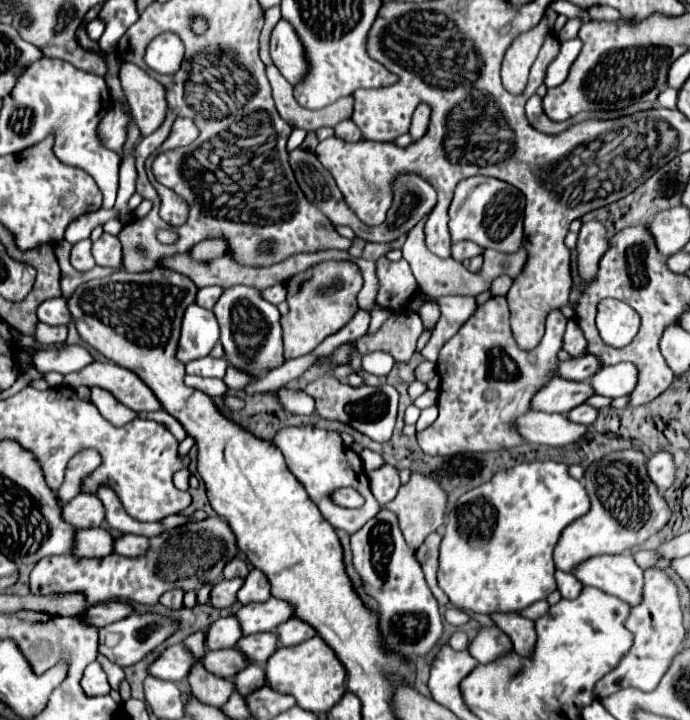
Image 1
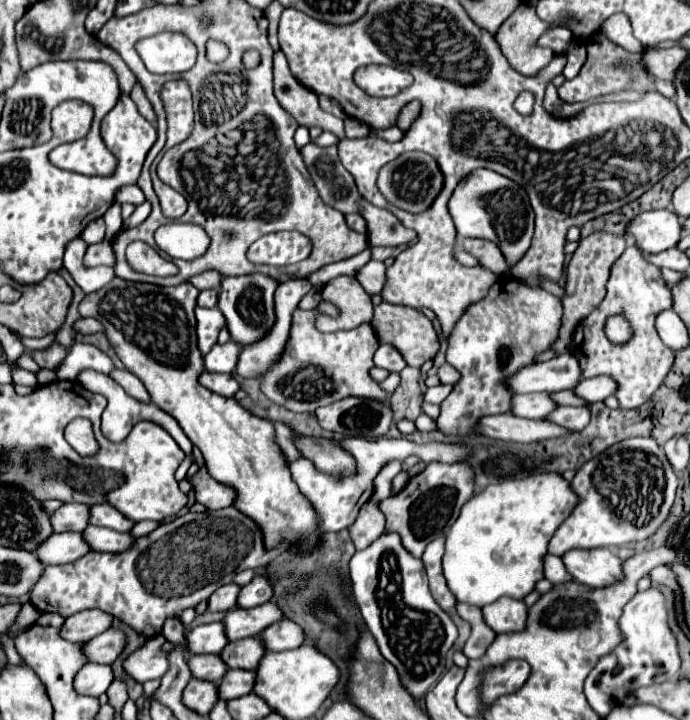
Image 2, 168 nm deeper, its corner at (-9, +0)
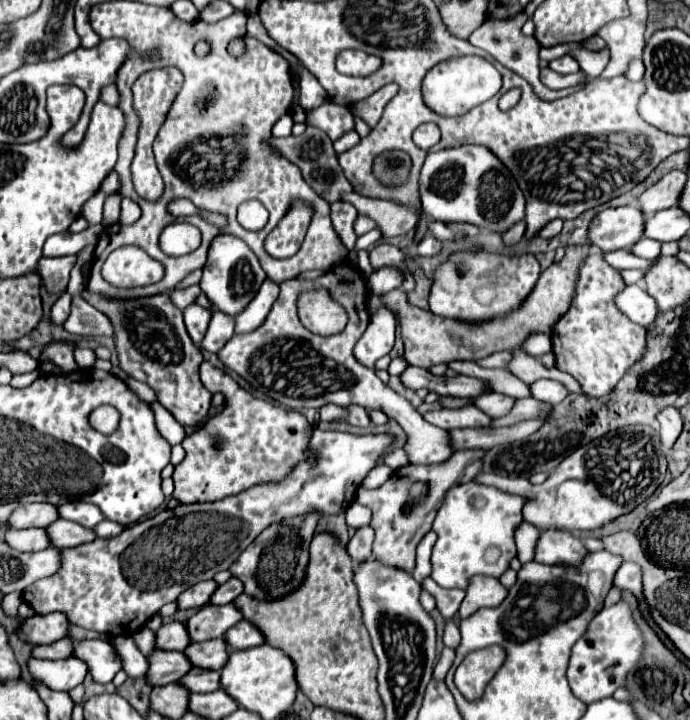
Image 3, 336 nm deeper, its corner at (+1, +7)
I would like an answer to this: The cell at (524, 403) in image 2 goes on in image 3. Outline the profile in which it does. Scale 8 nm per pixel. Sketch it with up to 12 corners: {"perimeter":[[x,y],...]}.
{"perimeter":[[499,392],[475,398],[475,406],[493,418],[509,414],[515,398]]}

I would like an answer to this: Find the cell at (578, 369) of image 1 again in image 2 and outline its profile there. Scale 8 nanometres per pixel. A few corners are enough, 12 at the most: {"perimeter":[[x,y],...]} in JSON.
{"perimeter":[[571,353],[525,365],[507,381],[513,395],[573,389]]}

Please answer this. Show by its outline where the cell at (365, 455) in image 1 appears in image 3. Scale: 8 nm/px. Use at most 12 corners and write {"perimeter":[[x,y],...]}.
{"perimeter":[[381,462],[361,486],[377,488],[385,484],[393,470]]}

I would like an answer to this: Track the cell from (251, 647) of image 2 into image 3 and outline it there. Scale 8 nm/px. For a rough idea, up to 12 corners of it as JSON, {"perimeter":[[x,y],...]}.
{"perimeter":[[225,638],[193,642],[185,654],[193,666],[221,670],[229,658]]}

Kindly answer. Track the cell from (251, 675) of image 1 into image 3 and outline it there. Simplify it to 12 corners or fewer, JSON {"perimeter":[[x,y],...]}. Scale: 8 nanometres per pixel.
{"perimeter":[[195,666],[181,684],[189,692],[215,692],[221,688],[219,670]]}

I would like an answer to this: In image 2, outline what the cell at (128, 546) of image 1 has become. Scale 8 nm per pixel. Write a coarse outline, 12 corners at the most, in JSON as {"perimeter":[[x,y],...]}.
{"perimeter":[[89,525],[83,539],[93,551],[125,551],[135,541],[117,533]]}

